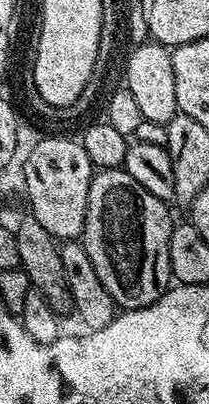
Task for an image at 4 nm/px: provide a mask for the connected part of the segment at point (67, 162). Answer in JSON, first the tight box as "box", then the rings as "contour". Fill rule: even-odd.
{"box":[24,135,94,242],"contour":[[[46,135],[27,161],[24,195],[29,196],[28,211],[57,242],[73,242],[84,233],[87,198],[94,166],[80,139]]]}

